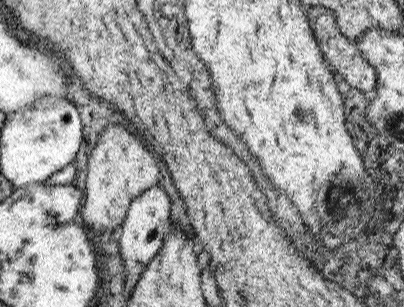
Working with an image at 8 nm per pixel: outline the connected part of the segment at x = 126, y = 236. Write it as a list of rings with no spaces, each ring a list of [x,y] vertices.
[[[156,185],[150,190],[144,191],[134,199],[129,212],[125,216],[121,236],[118,240],[120,254],[124,259],[126,280],[135,276],[138,280],[141,272],[145,270],[149,262],[156,256],[164,245],[164,236],[170,228],[170,198],[162,186]]]

